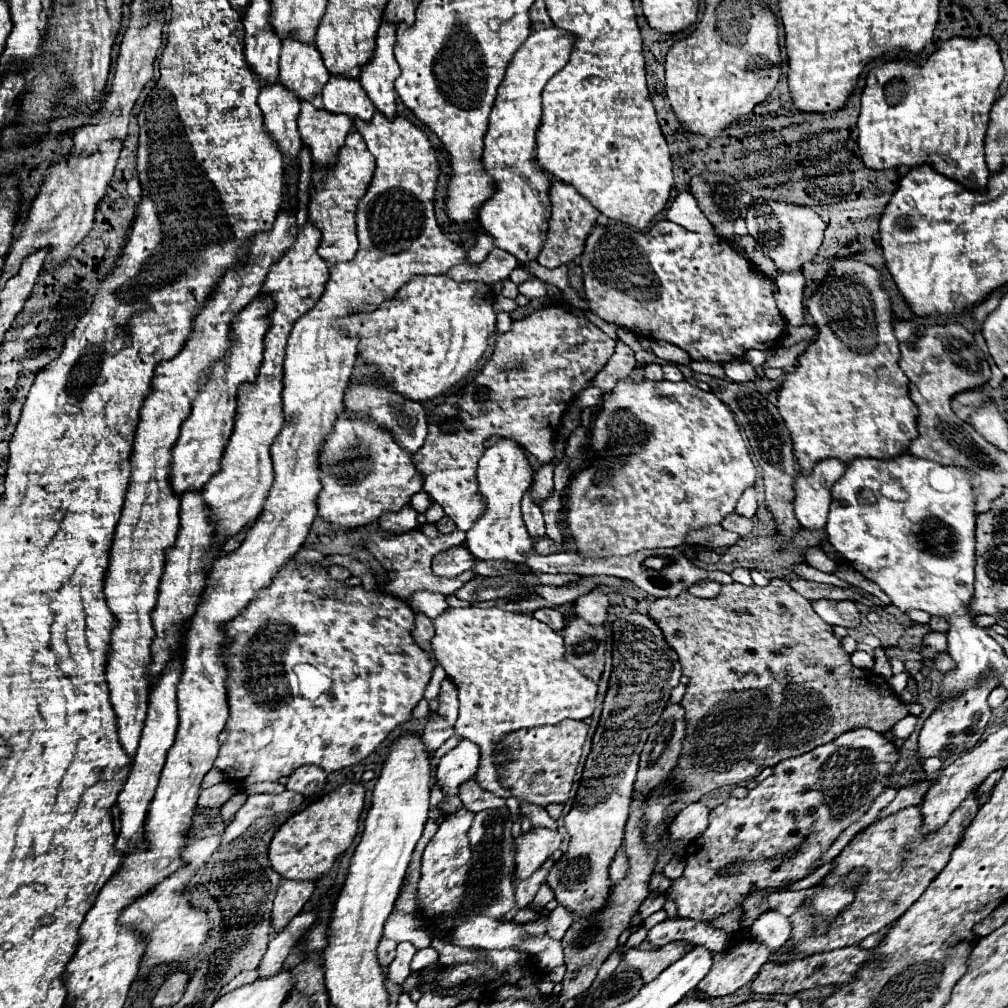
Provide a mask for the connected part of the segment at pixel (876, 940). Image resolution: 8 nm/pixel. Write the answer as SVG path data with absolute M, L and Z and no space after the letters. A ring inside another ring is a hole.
M892 924L884 927L879 932L869 935L858 944L858 947L862 947L863 949L871 949L877 946L886 936L891 926Z

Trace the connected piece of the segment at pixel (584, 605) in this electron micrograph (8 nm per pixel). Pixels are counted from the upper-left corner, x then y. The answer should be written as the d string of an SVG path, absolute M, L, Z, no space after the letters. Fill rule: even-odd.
M594 589L586 595L582 595L576 605L574 605L574 615L588 621L588 623L604 623L606 621L606 613L608 613L608 595L600 589Z

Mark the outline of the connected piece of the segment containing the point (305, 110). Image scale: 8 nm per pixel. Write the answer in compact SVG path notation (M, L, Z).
M302 101L298 129L304 145L310 149L314 167L328 169L336 163L338 151L352 129L352 121L348 115L334 115L324 109L318 111L312 103Z

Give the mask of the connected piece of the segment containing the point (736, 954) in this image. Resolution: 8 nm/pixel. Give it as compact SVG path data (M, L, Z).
M742 937L740 943L728 945L730 949L712 955L712 969L708 975L696 985L698 991L708 997L724 997L732 995L736 989L752 981L760 967L770 959L772 949L756 943L752 937Z

